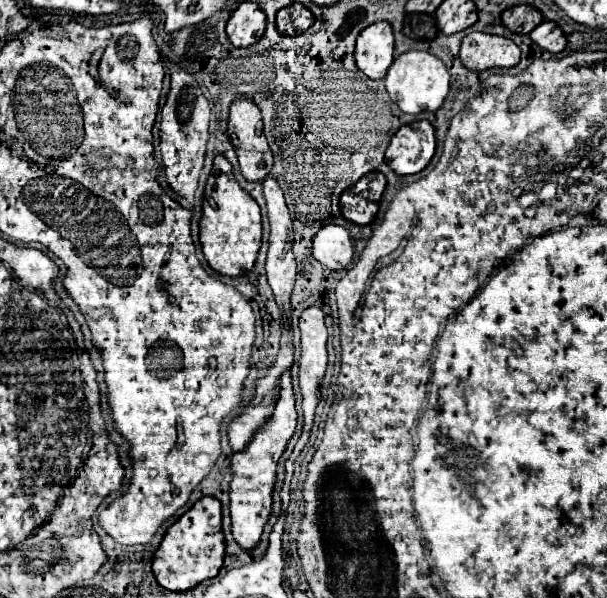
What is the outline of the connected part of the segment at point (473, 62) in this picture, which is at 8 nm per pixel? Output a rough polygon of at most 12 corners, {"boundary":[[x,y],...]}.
{"boundary":[[470,33],[460,59],[470,71],[514,67],[516,43]]}

